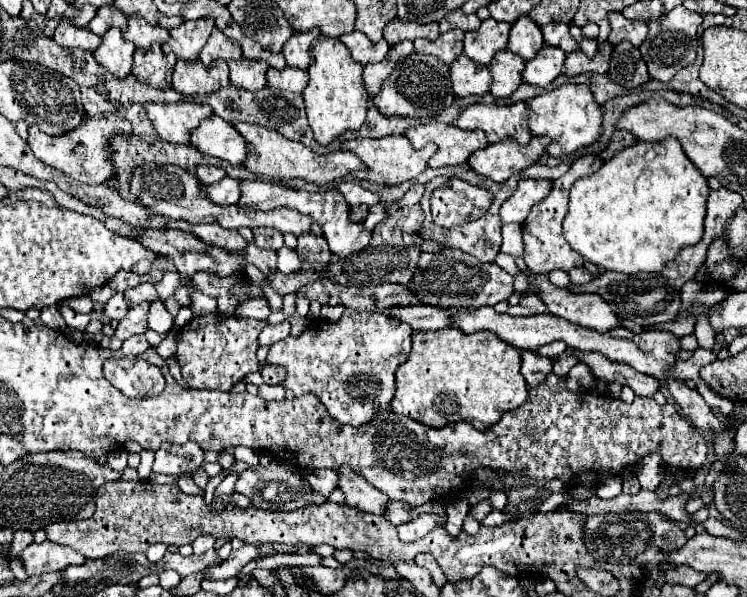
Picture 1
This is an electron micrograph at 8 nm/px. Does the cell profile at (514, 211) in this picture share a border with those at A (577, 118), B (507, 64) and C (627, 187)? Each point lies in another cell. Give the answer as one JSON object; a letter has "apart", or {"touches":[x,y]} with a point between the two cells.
{"A":"apart","B":"apart","C":"apart"}

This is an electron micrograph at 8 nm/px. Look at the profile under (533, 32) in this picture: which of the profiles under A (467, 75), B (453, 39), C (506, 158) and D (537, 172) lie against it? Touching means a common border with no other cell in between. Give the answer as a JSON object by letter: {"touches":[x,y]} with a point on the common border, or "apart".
{"A":"apart","B":"apart","C":"apart","D":"apart"}

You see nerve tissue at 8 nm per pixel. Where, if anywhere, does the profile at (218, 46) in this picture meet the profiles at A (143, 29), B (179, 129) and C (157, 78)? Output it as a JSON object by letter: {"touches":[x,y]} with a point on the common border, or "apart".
{"A":"apart","B":"apart","C":"apart"}

